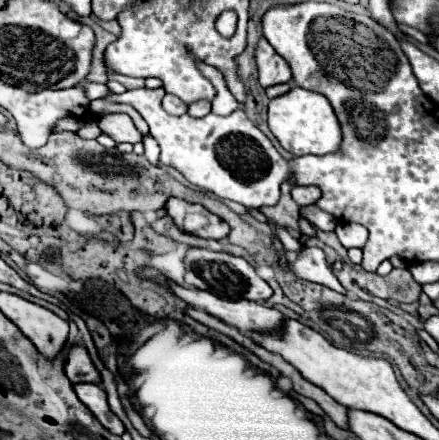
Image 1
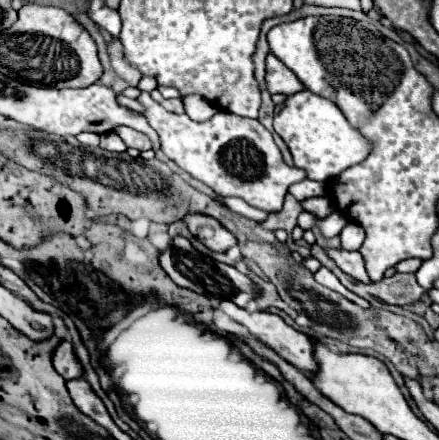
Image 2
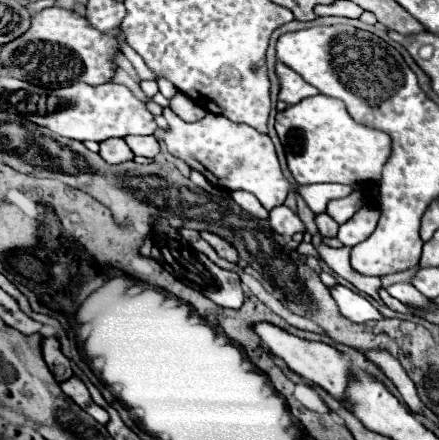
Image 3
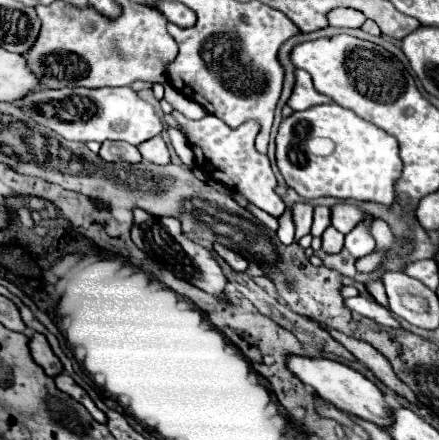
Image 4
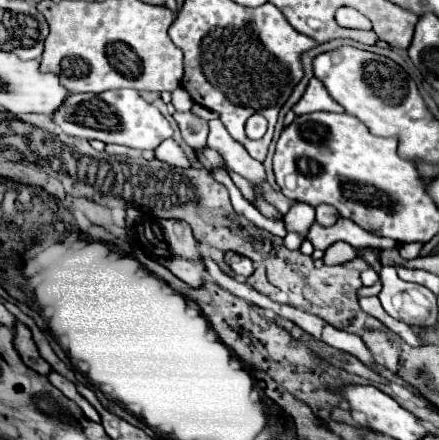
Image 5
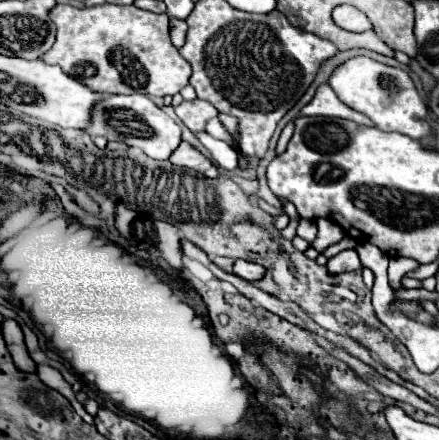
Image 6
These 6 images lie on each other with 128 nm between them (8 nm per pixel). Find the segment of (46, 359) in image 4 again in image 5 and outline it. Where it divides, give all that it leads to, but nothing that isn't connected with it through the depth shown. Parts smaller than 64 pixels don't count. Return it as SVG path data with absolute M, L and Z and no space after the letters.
M16 322L14 332L16 332L14 344L16 344L16 350L20 352L24 364L30 366L32 370L36 370L38 374L48 376L48 372L52 372L52 366L40 356L38 348L36 348L36 344L34 344L34 340L32 340L32 334L30 334L28 326L24 326L22 322Z

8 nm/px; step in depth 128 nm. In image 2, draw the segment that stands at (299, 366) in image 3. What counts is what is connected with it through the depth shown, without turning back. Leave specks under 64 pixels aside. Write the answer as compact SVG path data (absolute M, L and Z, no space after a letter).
M228 300L220 302L220 310L222 310L226 316L230 316L232 320L236 320L238 324L242 324L244 328L248 328L248 332L250 332L252 336L256 336L258 340L262 340L266 346L270 346L274 352L278 352L286 362L294 364L298 370L308 372L308 374L316 370L316 362L314 362L314 358L312 358L312 352L314 352L314 350L312 350L312 340L310 340L304 332L294 330L292 326L288 326L278 314L262 312L262 310L248 312L248 310L244 310L244 308L240 308L240 306L228 302Z

